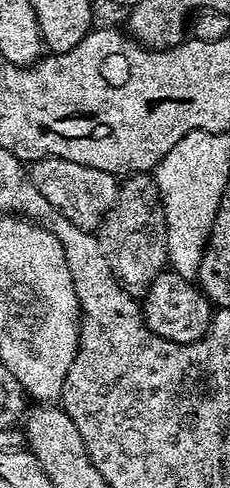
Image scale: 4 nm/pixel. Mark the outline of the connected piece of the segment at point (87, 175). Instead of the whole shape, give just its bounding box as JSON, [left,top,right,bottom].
[29,157,120,230]

